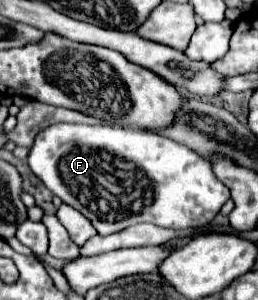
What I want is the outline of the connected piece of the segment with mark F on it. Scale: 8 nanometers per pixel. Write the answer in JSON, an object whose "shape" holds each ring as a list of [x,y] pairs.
{"shape":[[[49,125],[37,133],[27,155],[27,165],[63,203],[81,211],[99,235],[111,235],[137,223],[153,223],[175,231],[203,227],[213,221],[223,203],[229,199],[229,189],[215,177],[207,159],[169,137],[151,131],[113,125]]]}

